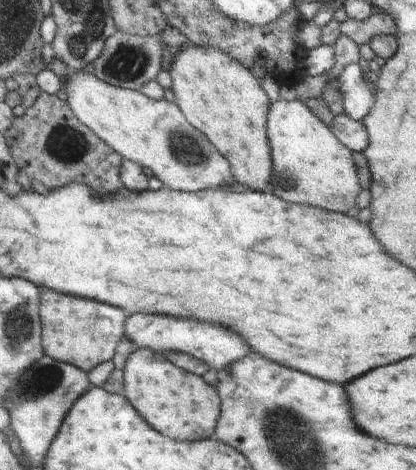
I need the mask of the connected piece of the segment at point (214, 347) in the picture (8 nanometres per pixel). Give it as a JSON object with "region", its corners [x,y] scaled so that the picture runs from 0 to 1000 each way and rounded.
{"region":[[[317,668],[300,679],[300,717],[329,740],[368,743],[389,751],[440,751],[493,768],[505,787],[526,791],[558,770],[603,751],[577,715],[524,687],[517,691],[445,677],[411,672],[363,672],[363,668]]]}

